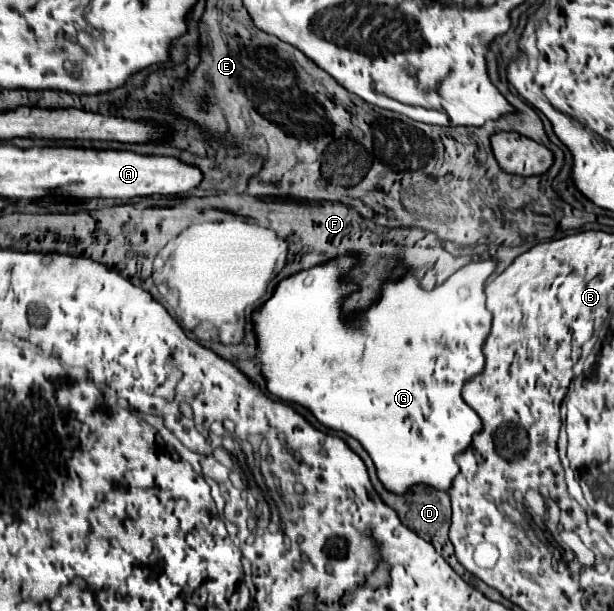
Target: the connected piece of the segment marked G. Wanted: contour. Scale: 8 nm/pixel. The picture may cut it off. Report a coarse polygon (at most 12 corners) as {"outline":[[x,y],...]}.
{"outline":[[348,252],[254,310],[270,394],[380,482],[448,492],[482,430],[496,258],[344,316]]}

